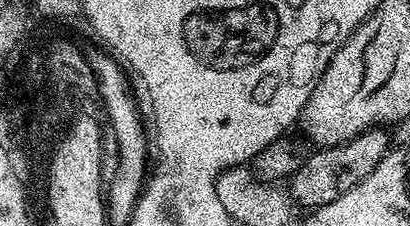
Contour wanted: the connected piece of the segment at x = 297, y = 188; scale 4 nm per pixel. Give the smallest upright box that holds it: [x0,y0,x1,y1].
[291,127,391,207]

